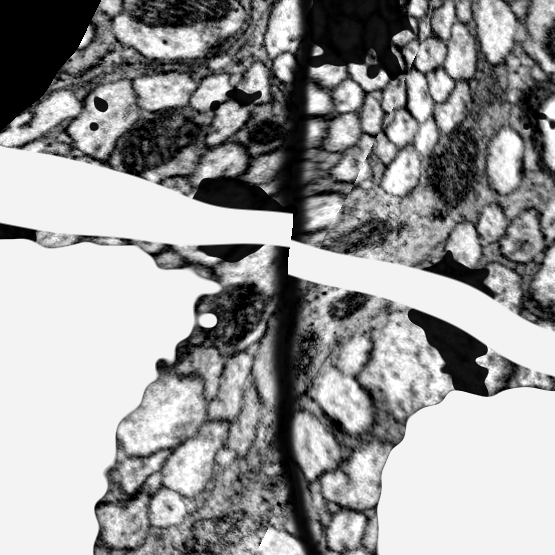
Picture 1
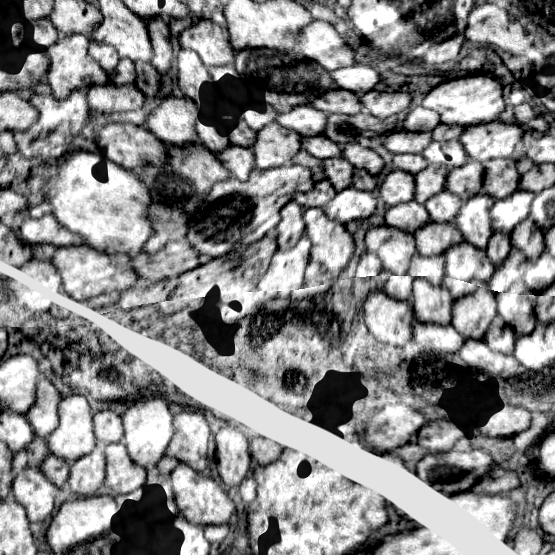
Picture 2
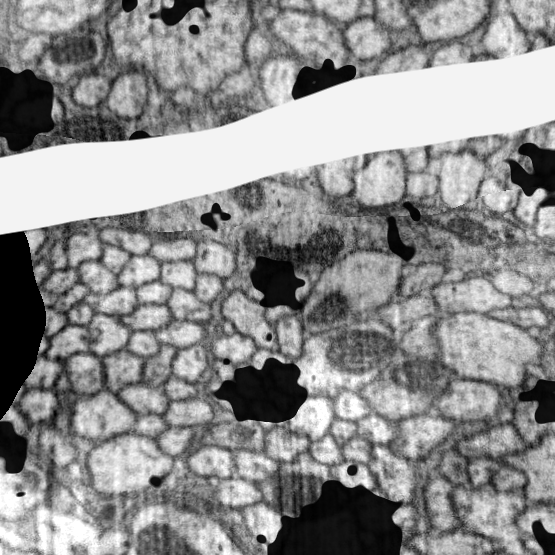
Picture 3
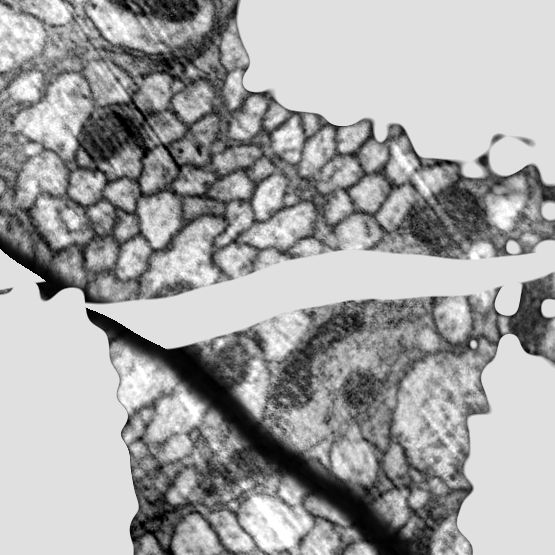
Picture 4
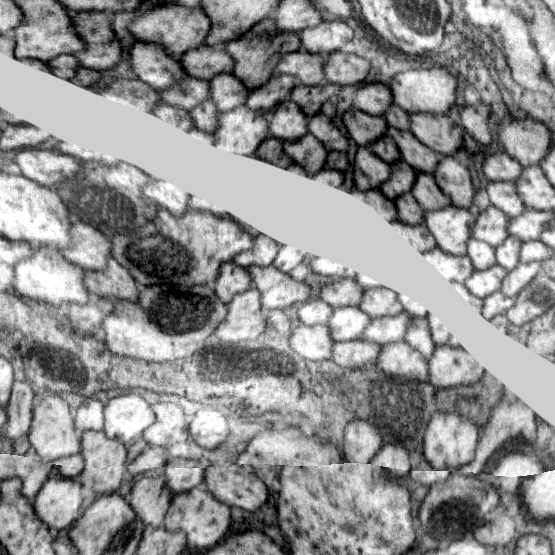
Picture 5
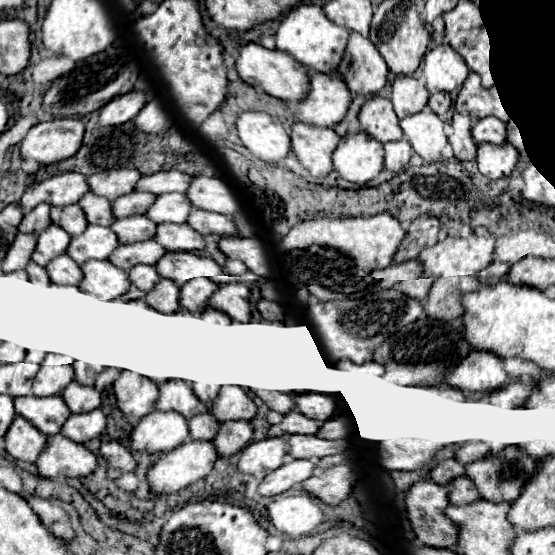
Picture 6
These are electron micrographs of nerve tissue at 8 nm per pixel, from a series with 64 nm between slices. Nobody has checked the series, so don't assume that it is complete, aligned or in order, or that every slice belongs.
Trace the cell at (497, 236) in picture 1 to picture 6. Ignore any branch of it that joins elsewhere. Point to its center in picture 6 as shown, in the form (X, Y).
(122, 108)

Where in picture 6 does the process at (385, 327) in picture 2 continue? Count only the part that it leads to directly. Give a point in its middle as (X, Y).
(209, 194)

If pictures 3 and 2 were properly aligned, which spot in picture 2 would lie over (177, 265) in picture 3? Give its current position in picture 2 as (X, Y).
(426, 316)

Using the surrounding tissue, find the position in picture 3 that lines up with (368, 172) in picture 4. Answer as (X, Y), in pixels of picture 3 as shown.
(174, 286)

